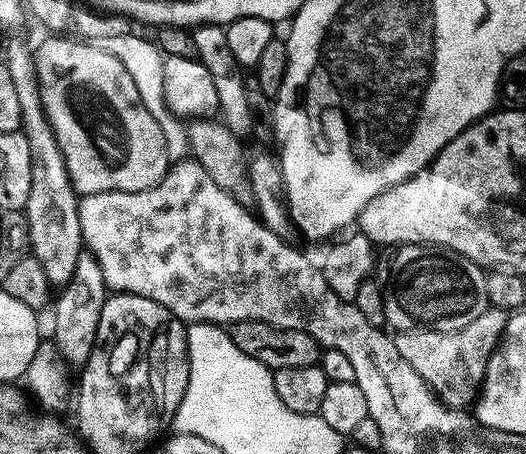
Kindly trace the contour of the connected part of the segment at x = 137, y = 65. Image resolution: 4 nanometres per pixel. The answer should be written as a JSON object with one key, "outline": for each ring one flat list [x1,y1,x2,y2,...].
{"outline":[[116,33,114,35,90,35,85,38,86,44,93,50,101,50,121,61,123,68,130,74,131,80,138,89,139,96,142,97,143,104,149,110,154,121,157,121,166,137,167,155,169,162,179,162,187,156,189,152,187,124,180,119,166,105,165,89,163,88,163,70,165,68,165,56,159,46,132,33]]}

